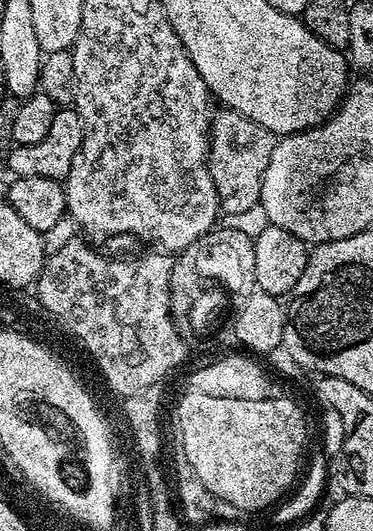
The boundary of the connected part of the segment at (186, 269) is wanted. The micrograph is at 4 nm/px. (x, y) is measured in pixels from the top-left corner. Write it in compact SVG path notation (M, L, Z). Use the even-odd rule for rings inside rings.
M213 227L175 254L170 275L170 307L177 323L185 320L197 294L205 287L219 287L228 295L253 292L256 289L254 238L227 227Z

